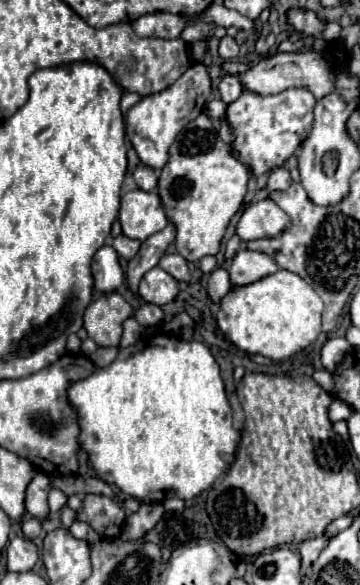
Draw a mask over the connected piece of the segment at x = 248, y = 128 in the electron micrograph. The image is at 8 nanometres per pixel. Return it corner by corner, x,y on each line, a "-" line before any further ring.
292,87
278,95
250,95
242,93
240,101
234,101
226,109
228,123
234,129
236,141
234,147
246,167
252,169
254,175
264,175
274,167
282,167
284,161
294,155
298,145
304,141
312,127
312,111
314,111
314,95
308,87

